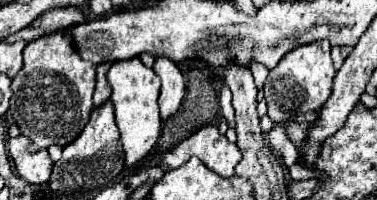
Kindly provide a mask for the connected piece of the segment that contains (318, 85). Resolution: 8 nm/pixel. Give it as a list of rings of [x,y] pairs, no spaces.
[[[313,42],[309,46],[299,46],[291,50],[267,76],[265,82],[265,100],[269,106],[269,116],[275,124],[285,124],[285,120],[319,110],[333,92],[335,68],[331,62],[331,44],[329,42]]]

